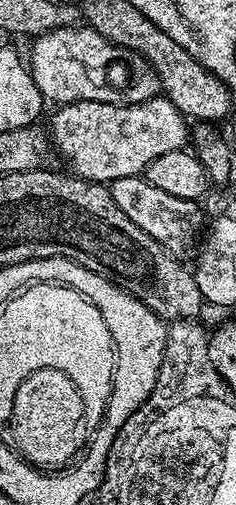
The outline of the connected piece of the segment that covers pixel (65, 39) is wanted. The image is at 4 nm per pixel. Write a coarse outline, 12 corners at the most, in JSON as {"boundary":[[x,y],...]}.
{"boundary":[[86,24],[33,44],[46,101],[114,101],[114,46]]}

